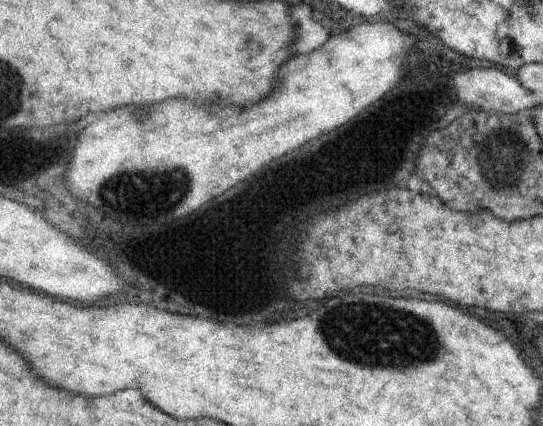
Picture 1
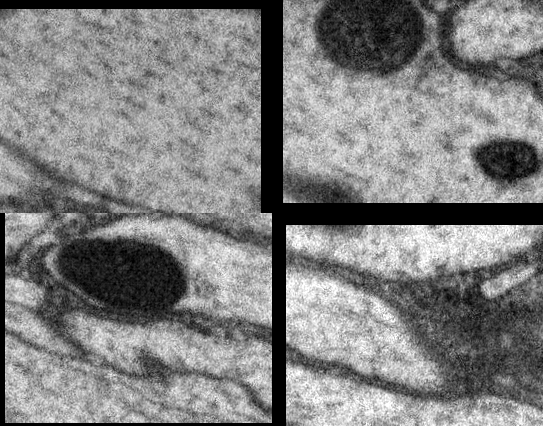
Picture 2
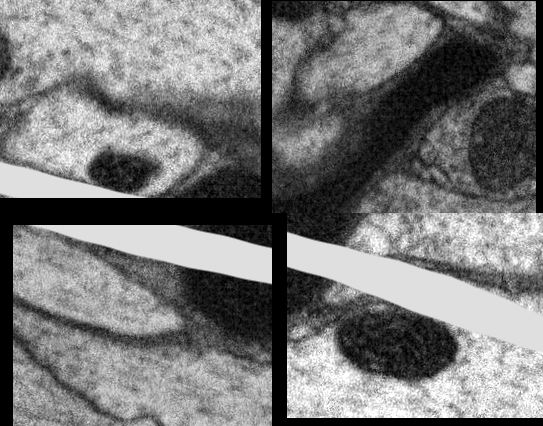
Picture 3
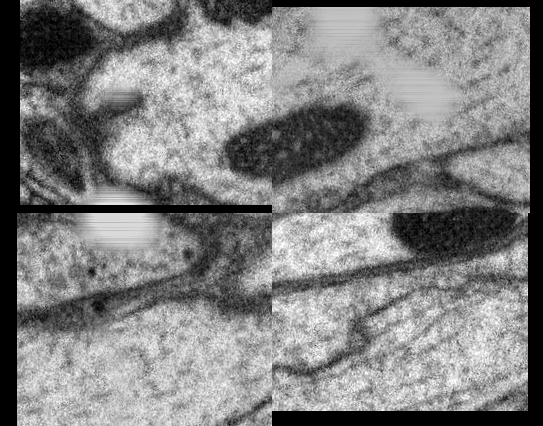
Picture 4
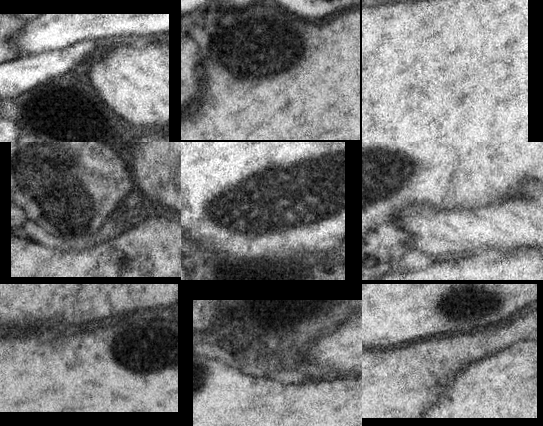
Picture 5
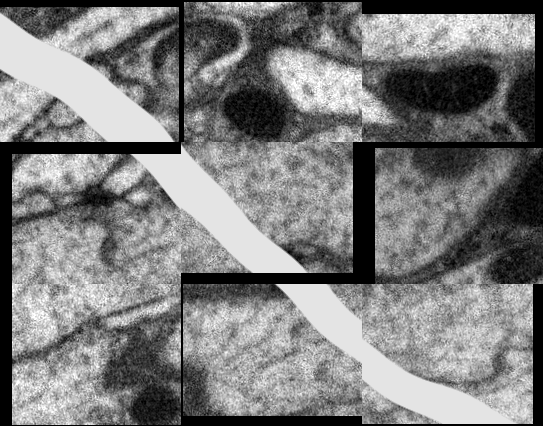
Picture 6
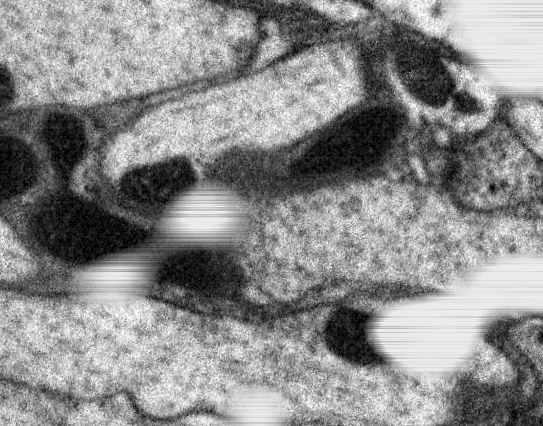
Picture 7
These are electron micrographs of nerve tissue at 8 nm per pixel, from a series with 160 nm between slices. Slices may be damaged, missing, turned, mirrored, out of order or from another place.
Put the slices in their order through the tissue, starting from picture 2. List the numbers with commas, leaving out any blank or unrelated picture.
2, 4, 5, 3, 1, 7, 6

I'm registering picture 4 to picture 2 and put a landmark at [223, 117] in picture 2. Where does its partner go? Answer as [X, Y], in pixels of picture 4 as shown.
[325, 67]

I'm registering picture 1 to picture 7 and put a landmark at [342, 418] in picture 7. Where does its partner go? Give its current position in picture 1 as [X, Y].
[342, 418]

